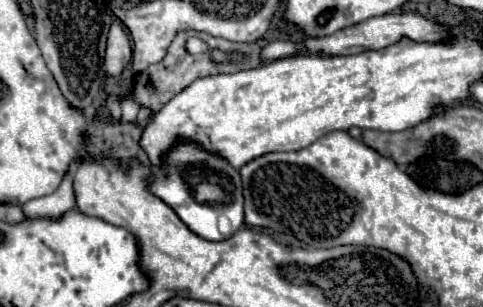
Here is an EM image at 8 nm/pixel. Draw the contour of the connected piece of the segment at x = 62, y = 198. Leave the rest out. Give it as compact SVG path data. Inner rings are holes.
M68 170L66 176L62 178L60 186L44 196L44 198L34 198L26 204L22 204L22 212L30 218L30 220L36 220L36 218L60 218L64 212L72 210L76 206L74 202L74 192L72 192L72 172Z

